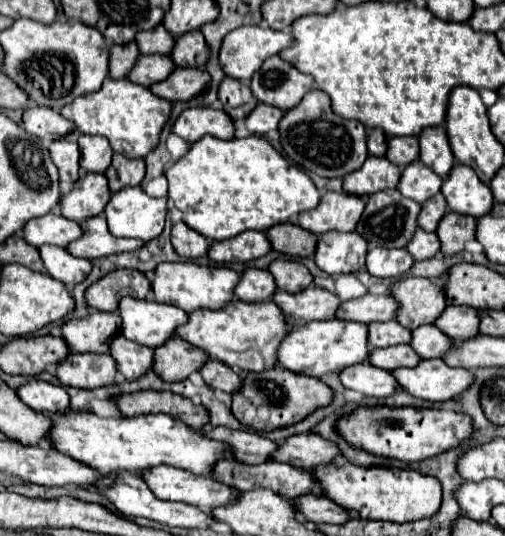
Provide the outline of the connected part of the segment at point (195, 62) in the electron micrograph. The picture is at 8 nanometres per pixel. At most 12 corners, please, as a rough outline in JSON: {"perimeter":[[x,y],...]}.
{"perimeter":[[199,30],[175,38],[169,56],[179,68],[203,68],[209,48]]}

